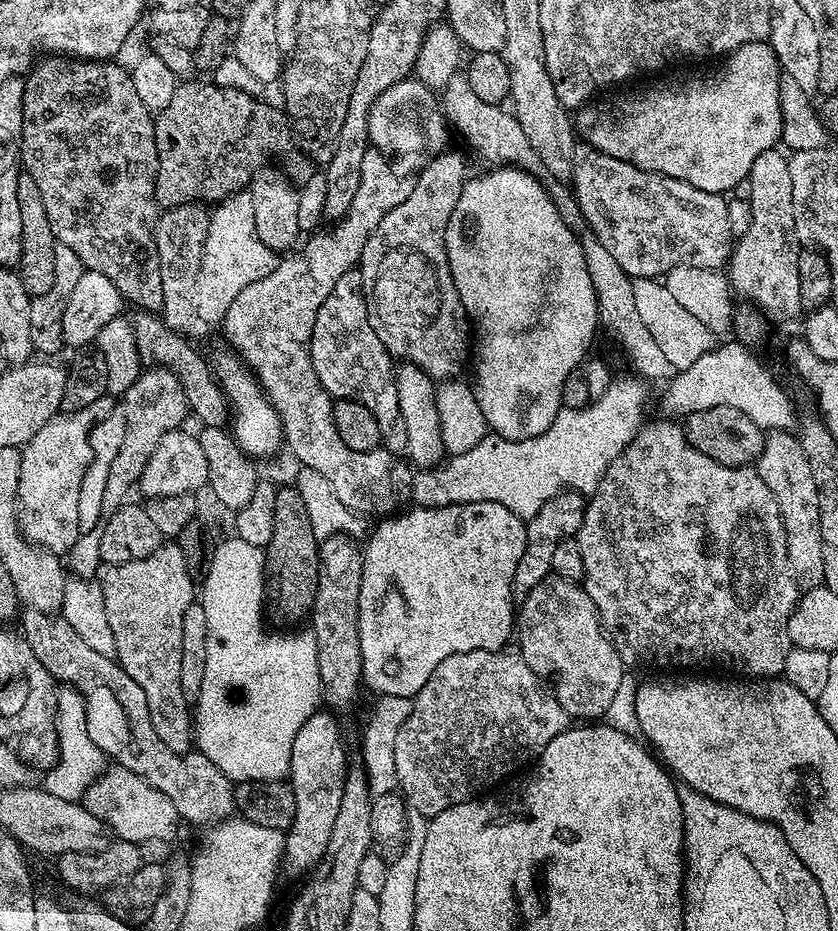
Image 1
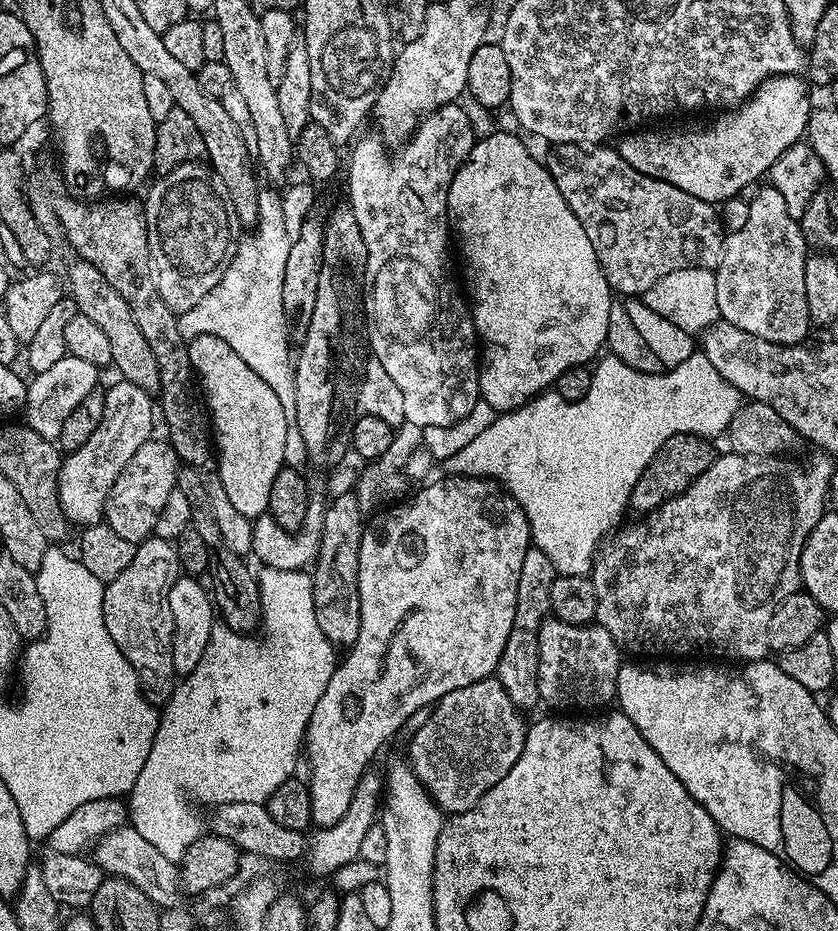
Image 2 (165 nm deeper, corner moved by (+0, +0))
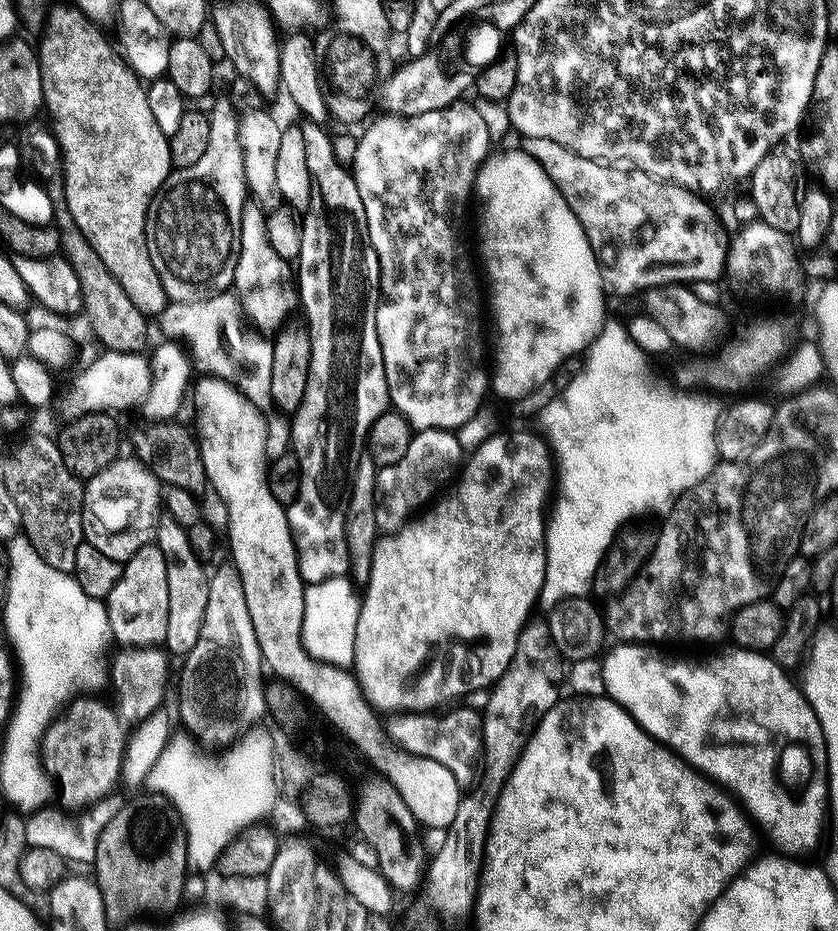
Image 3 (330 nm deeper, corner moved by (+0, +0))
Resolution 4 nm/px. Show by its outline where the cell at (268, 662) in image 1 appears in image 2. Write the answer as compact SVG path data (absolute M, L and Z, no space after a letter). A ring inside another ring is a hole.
M261 567L258 572L260 587L260 602L262 617L262 631L264 637L255 640L255 635L235 632L223 622L217 623L210 634L210 642L206 646L206 654L202 654L202 662L189 676L183 677L173 687L172 697L168 703L163 705L160 712L160 721L154 734L154 742L150 746L150 754L146 758L146 766L142 766L142 774L138 774L138 782L134 782L132 791L126 797L127 819L130 827L138 831L147 841L151 843L163 855L163 857L175 862L183 861L184 851L205 831L206 824L196 820L196 812L192 809L192 804L186 797L180 796L180 792L185 792L192 800L197 800L200 804L212 804L219 806L222 804L233 804L234 802L254 802L264 804L282 786L282 782L293 779L297 775L296 759L301 759L304 733L308 731L310 714L314 714L314 706L318 706L318 698L322 698L322 690L326 690L326 682L334 674L338 663L337 649L328 641L326 634L322 634L322 629L318 626L318 618L314 610L314 594L312 593L312 578L307 571L301 570L274 570L273 568Z

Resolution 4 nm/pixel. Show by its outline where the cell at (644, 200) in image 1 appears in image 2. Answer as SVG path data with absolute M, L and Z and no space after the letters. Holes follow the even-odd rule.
M557 144L551 149L546 167L554 178L554 186L562 190L562 198L574 210L574 218L582 222L586 238L598 254L598 262L606 274L606 282L613 293L620 292L624 298L639 297L663 275L683 267L700 267L715 270L720 261L726 228L720 225L717 205L707 204L678 186L670 186L661 180L638 174L630 162L626 162L612 146L596 146L589 150L578 144Z

